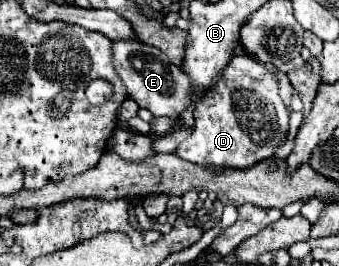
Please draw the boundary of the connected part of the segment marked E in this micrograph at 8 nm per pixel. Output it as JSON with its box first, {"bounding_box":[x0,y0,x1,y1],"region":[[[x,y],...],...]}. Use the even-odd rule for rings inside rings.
{"bounding_box":[112,39,188,117],"region":[[[138,39],[112,41],[114,69],[122,79],[128,97],[132,97],[140,107],[146,107],[156,117],[178,117],[188,107],[188,77],[180,73],[180,67],[168,61],[164,53],[156,47],[148,47]]]}

